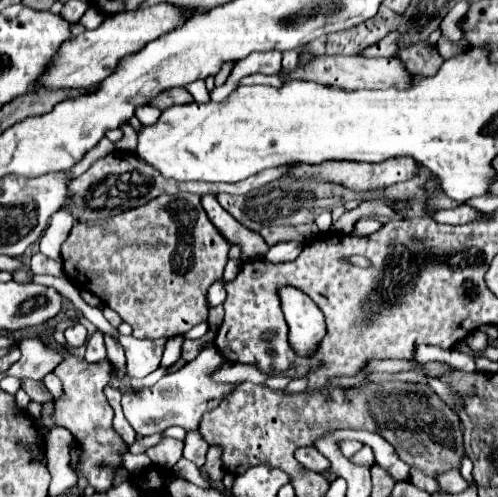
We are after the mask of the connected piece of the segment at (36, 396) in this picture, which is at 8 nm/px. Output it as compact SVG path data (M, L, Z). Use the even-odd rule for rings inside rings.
M22 380L22 388L26 390L26 394L34 400L34 402L48 402L52 400L52 394L48 392L48 388L42 382L30 382L30 380Z

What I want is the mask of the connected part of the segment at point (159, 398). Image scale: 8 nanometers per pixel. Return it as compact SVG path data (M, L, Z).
M212 346L202 350L196 360L188 362L176 374L168 374L160 378L154 386L142 388L140 392L124 394L122 408L126 420L136 430L136 434L142 437L162 432L174 425L180 425L182 428L198 428L202 416L210 412L214 406L218 406L218 402L230 392L228 388L232 388L232 392L236 390L236 384L218 384L210 378L224 362L226 362L224 356L220 356L220 352Z

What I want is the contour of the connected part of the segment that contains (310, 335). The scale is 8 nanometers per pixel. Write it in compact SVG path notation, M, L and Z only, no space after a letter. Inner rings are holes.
M282 288L280 298L286 322L290 326L290 346L298 354L314 352L326 334L324 314L304 292L296 288Z

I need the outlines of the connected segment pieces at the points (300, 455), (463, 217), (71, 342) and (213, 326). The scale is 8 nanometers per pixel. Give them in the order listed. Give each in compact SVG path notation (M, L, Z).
M298 448L296 450L296 460L312 472L324 472L326 468L330 468L328 458L322 456L316 448Z
M460 204L454 210L438 210L432 214L432 218L442 224L466 224L466 222L478 220L480 216L482 216L482 212L478 212L466 204Z
M74 324L70 328L66 328L66 340L68 340L68 346L84 346L86 344L86 338L88 338L88 332L82 324Z
M222 304L209 310L208 324L211 330L216 331L222 324L223 319L224 308Z

